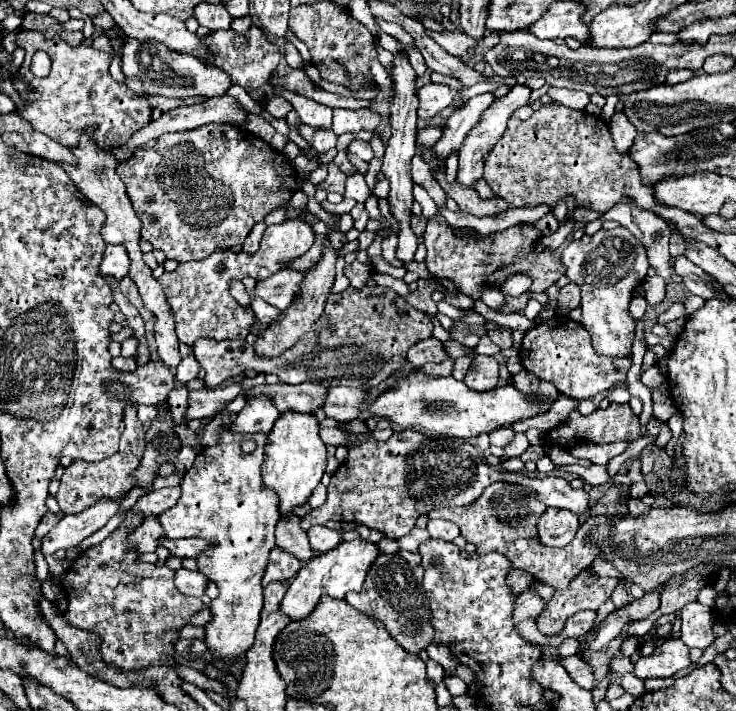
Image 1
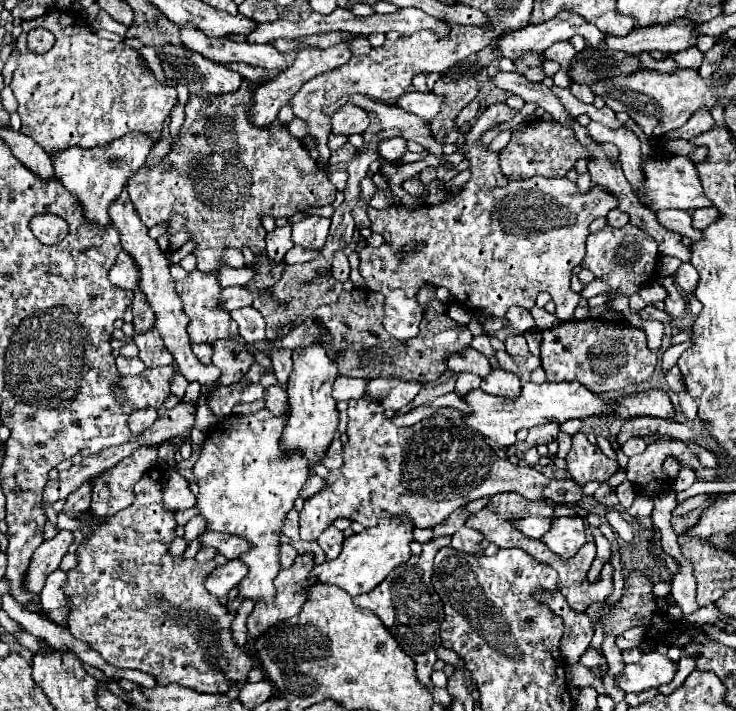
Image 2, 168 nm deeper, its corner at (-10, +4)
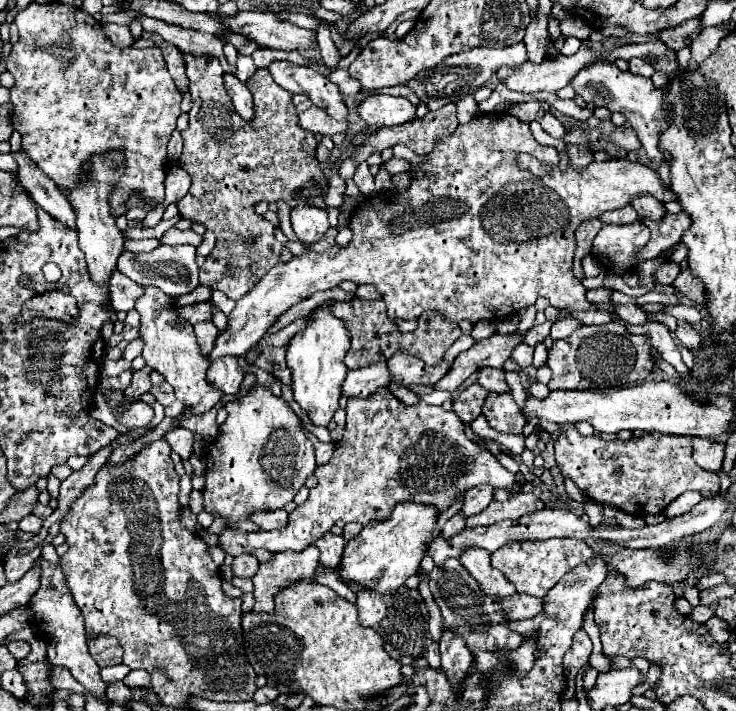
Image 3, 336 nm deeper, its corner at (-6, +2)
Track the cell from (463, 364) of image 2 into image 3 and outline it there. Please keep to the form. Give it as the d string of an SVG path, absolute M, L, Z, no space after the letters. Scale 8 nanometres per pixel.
M481 368L479 370L479 384L489 392L497 392L497 394L511 392L511 388L505 382L505 372L497 370L497 368Z

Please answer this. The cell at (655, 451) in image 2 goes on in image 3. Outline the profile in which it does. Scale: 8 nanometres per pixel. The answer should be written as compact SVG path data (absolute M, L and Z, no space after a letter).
M567 426L555 438L557 466L561 468L563 476L569 476L587 498L641 518L663 512L687 490L695 490L703 498L717 496L719 476L699 468L691 452L691 440L687 436L643 434L633 436L627 442L605 442L599 436L581 436L573 426Z

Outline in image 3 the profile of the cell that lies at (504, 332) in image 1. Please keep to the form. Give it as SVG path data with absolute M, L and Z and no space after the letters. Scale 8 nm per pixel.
M519 344L519 348L513 350L511 358L521 366L521 368L527 368L533 364L533 348L527 346L527 344Z

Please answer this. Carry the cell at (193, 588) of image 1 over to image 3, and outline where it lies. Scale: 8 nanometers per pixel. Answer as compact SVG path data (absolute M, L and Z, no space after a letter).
M241 554L233 562L233 572L239 578L253 578L259 568L259 560L253 554Z

